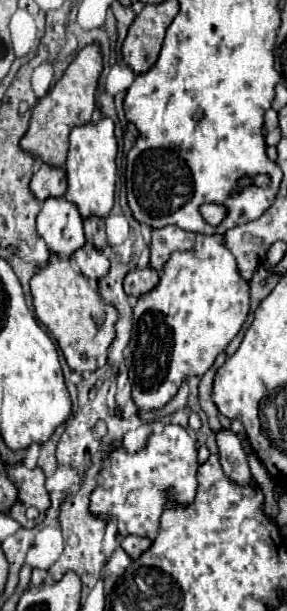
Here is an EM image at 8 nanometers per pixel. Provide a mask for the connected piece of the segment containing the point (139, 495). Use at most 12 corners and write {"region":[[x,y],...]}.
{"region":[[166,424],[116,448],[90,510],[154,540],[168,502],[198,488],[194,440]]}

